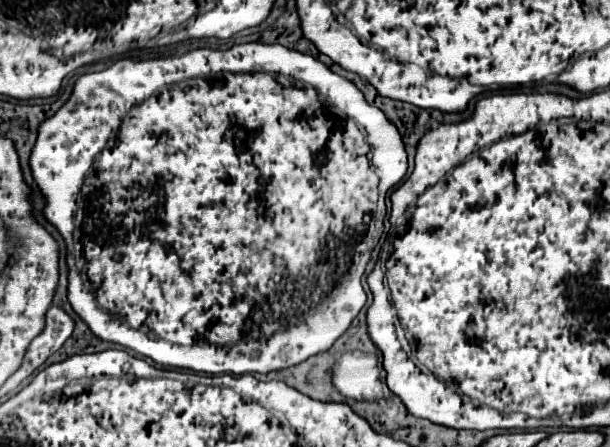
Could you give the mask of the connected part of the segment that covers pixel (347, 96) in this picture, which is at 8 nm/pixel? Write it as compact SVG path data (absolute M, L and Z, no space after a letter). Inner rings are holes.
M244 43L244 45L234 45L226 51L196 49L180 57L162 57L162 59L148 59L148 61L120 59L104 71L82 75L76 81L74 93L68 99L68 103L54 117L46 119L40 125L38 139L30 157L30 169L32 169L34 181L38 183L38 187L48 199L48 205L44 209L46 219L56 225L56 219L52 219L52 211L56 211L60 213L58 219L72 221L72 225L62 227L62 231L66 231L62 235L68 245L68 269L70 269L68 299L74 311L94 331L94 335L98 335L104 341L124 345L136 351L138 355L148 357L154 363L164 367L182 367L182 369L192 369L192 371L210 375L216 375L216 373L244 375L244 373L270 373L270 371L286 369L290 365L298 365L316 353L328 351L332 343L350 327L352 319L366 303L366 293L362 289L362 273L366 269L366 263L370 261L370 251L376 247L382 235L382 223L386 217L386 205L384 205L386 193L392 185L402 181L408 169L408 161L406 161L406 151L398 129L394 129L394 125L386 121L386 115L378 107L372 107L366 103L362 91L352 81L332 73L324 63L320 63L312 55L304 55L284 45ZM242 127L250 133L244 141L236 137L236 133L242 131Z

